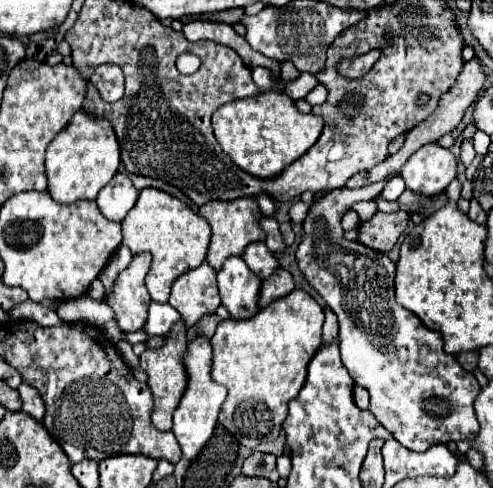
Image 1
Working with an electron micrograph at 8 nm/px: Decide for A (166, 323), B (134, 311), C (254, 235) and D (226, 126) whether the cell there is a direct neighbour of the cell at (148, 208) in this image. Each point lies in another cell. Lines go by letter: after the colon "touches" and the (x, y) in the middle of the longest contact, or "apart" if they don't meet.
A: touches (158, 301)
B: touches (147, 272)
C: touches (210, 233)
D: apart

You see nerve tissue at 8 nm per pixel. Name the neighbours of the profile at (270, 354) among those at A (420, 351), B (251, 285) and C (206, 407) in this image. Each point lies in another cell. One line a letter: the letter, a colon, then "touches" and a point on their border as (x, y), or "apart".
A: touches (319, 299)
B: touches (244, 319)
C: touches (215, 382)

